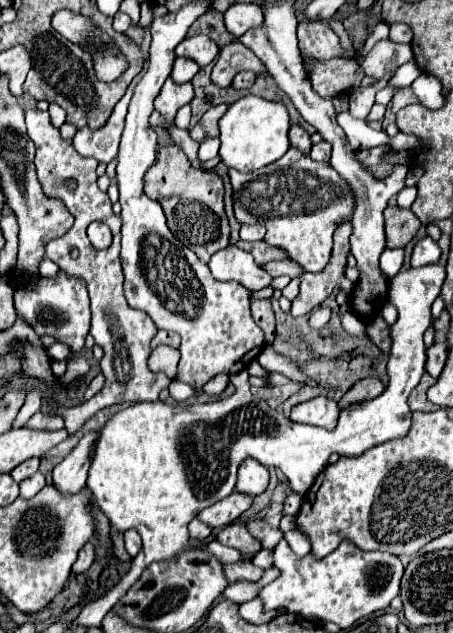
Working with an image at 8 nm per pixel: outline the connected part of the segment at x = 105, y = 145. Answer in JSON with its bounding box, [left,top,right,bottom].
[73,83,135,163]

